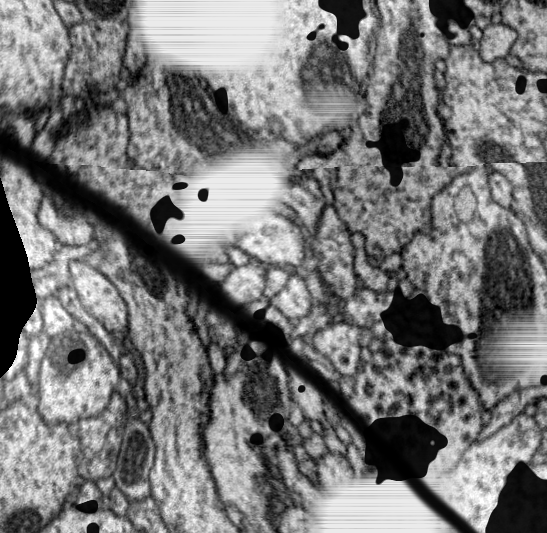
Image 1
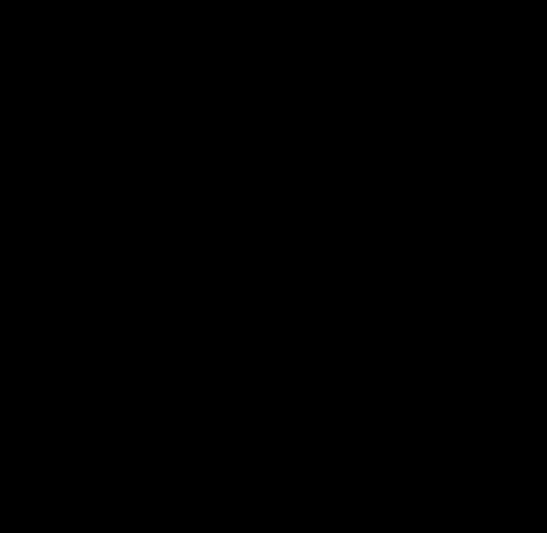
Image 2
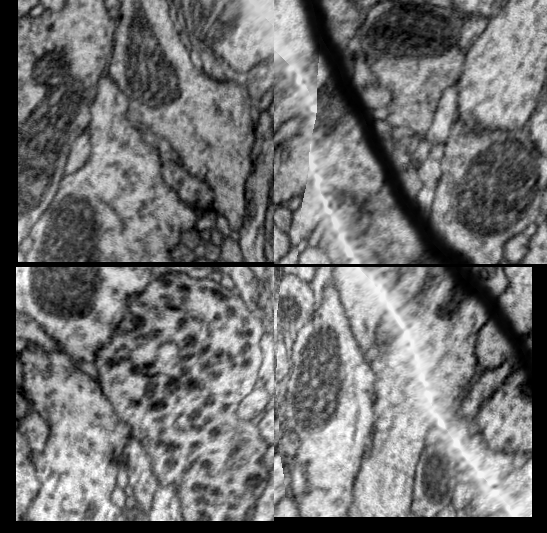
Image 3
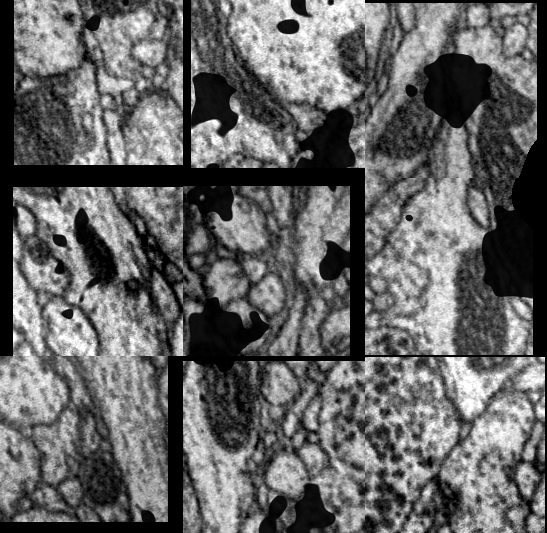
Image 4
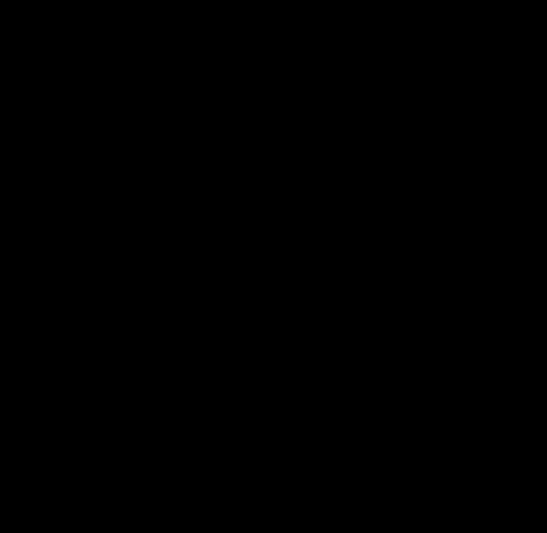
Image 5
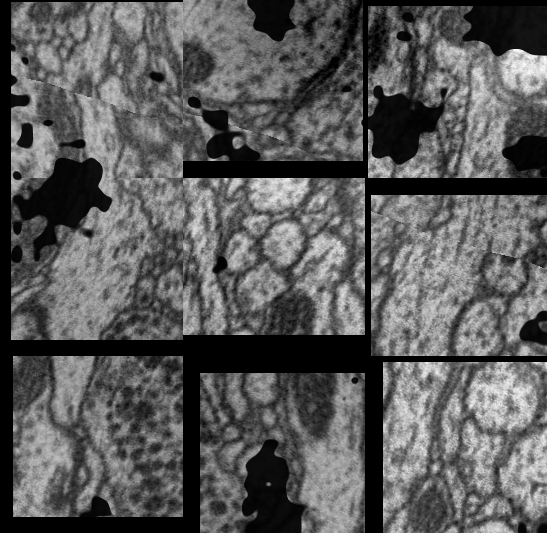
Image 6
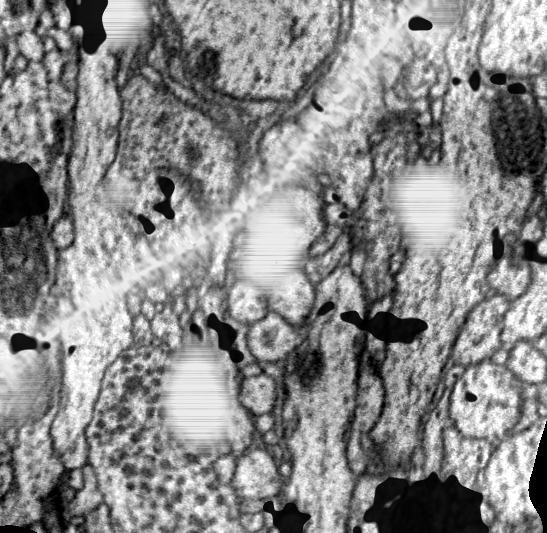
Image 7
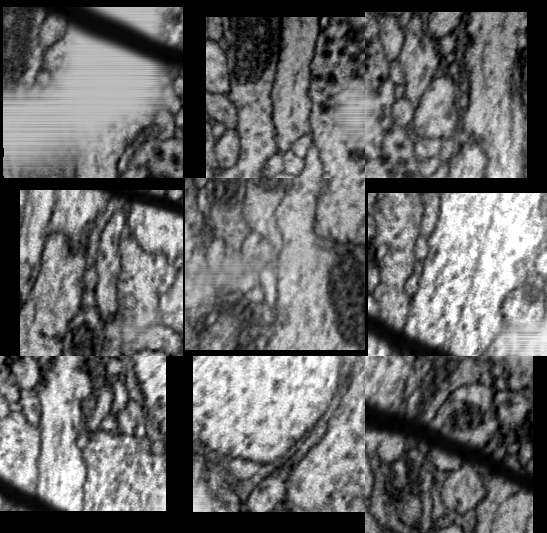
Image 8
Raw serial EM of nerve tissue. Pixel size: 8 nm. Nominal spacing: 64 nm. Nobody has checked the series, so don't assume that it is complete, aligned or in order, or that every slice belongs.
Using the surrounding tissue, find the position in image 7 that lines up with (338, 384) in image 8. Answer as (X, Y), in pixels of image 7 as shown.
(341, 24)

